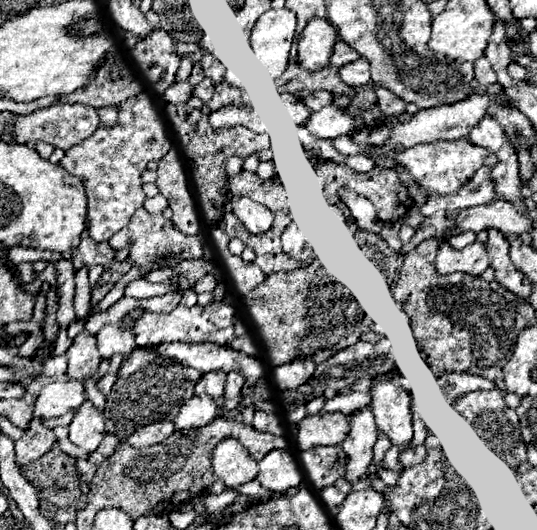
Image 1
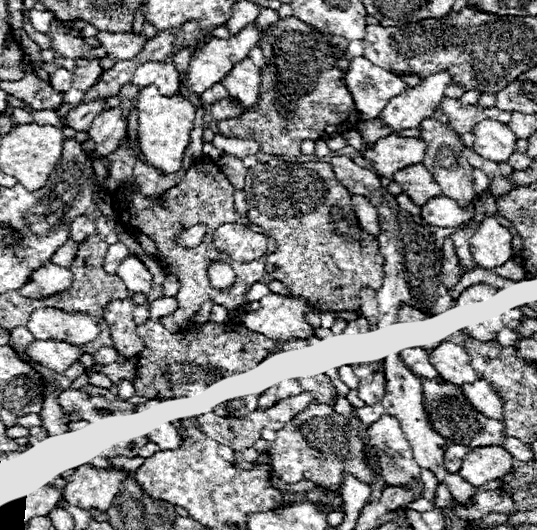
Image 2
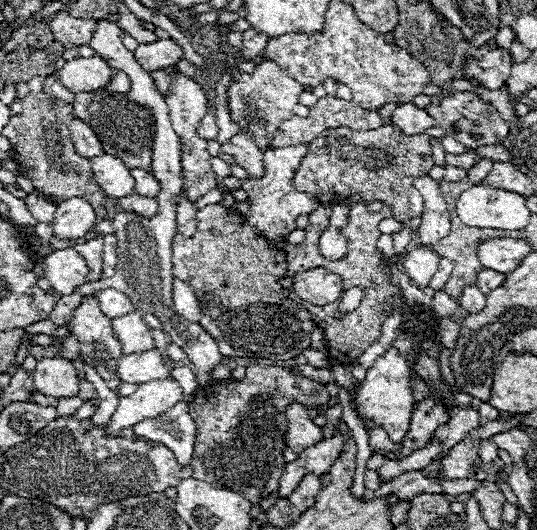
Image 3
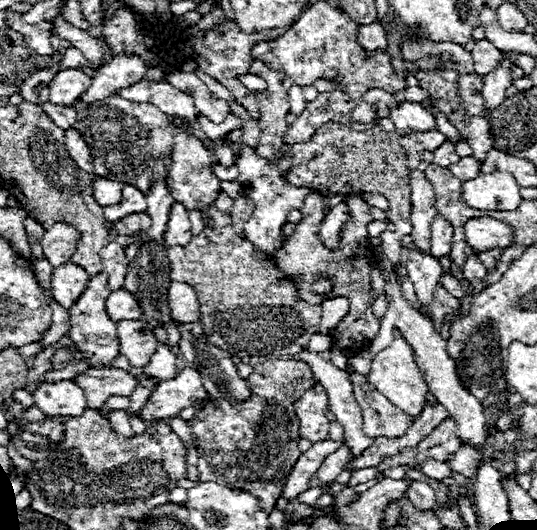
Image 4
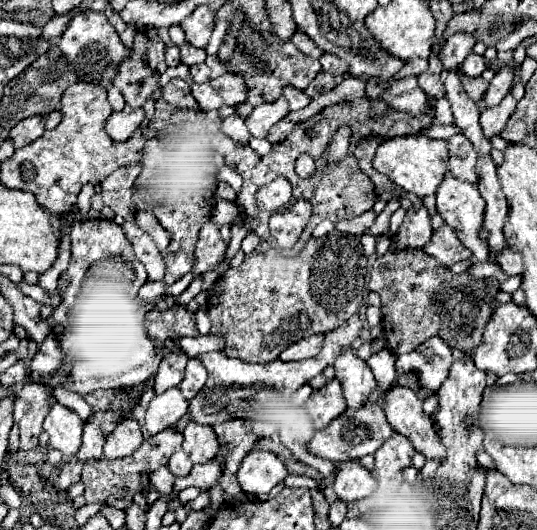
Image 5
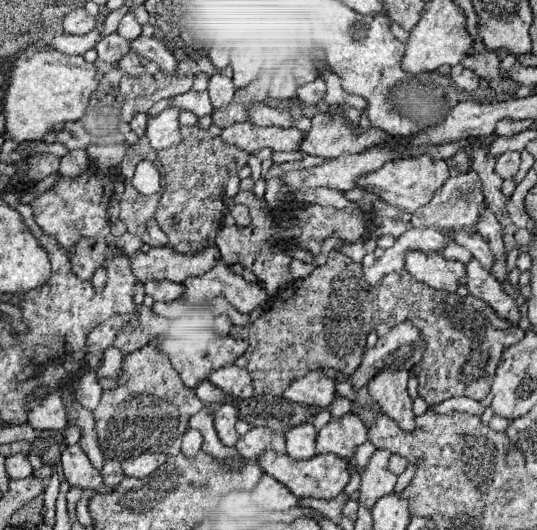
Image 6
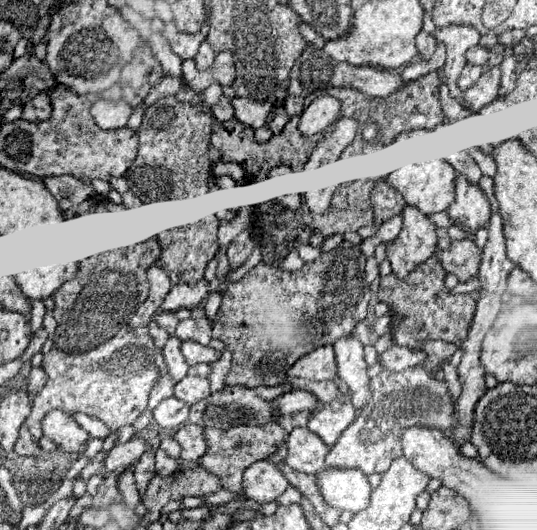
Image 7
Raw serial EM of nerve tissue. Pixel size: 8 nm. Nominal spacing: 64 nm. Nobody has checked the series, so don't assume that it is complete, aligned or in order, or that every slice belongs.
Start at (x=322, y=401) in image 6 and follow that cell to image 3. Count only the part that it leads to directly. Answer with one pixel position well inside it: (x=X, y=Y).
(x=184, y=302)

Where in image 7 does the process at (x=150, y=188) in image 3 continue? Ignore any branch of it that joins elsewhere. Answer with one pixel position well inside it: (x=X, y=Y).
(x=175, y=361)

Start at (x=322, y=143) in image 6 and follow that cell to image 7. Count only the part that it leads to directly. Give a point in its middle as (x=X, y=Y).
(x=253, y=114)

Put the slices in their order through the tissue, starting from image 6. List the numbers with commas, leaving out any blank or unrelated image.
6, 4, 1, 3, 2, 5, 7

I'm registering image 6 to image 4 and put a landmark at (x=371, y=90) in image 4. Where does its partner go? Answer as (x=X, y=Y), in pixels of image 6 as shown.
(x=126, y=168)

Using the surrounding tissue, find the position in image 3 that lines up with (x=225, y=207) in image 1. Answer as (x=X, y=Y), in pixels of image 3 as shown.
(x=335, y=203)

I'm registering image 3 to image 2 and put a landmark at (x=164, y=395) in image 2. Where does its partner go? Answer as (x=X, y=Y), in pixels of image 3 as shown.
(x=397, y=136)

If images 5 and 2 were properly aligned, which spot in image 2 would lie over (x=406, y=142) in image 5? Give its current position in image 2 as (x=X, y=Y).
(x=147, y=135)

